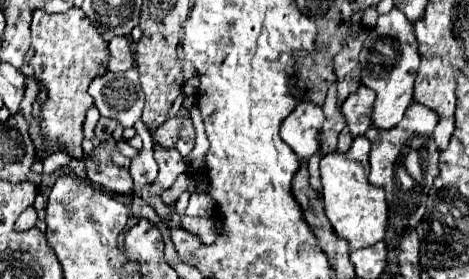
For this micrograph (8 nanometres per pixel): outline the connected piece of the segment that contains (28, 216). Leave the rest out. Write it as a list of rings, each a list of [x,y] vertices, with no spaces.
[[[26,209],[18,218],[18,222],[16,222],[16,230],[28,230],[28,228],[32,228],[32,226],[36,225],[38,220],[38,214],[33,209]]]

